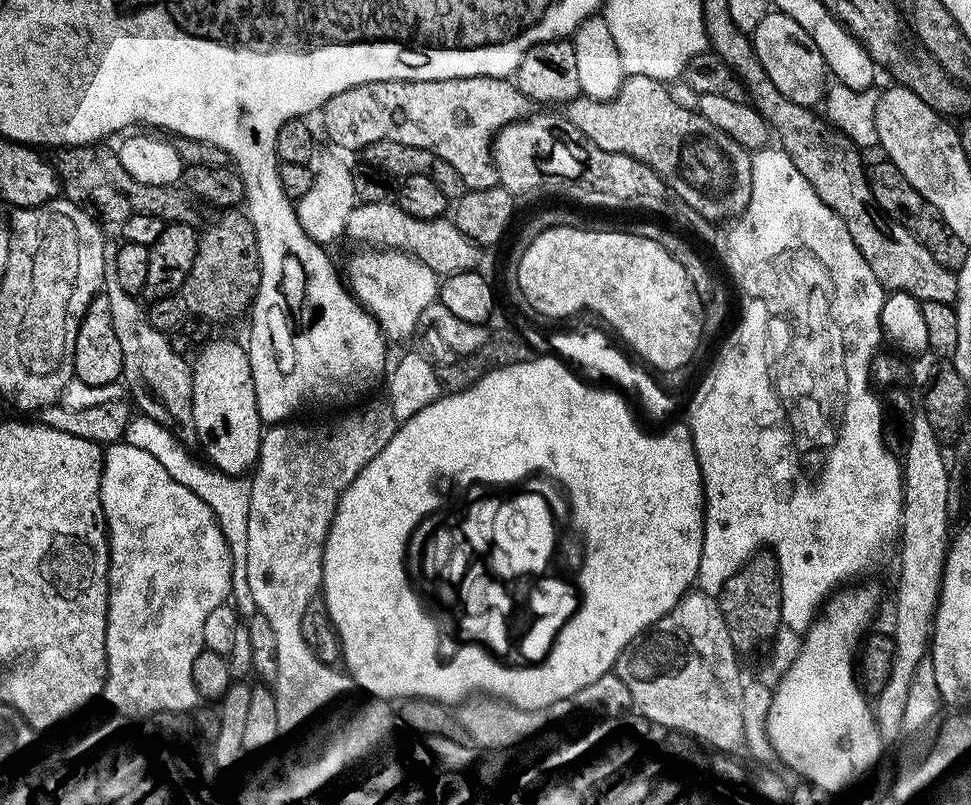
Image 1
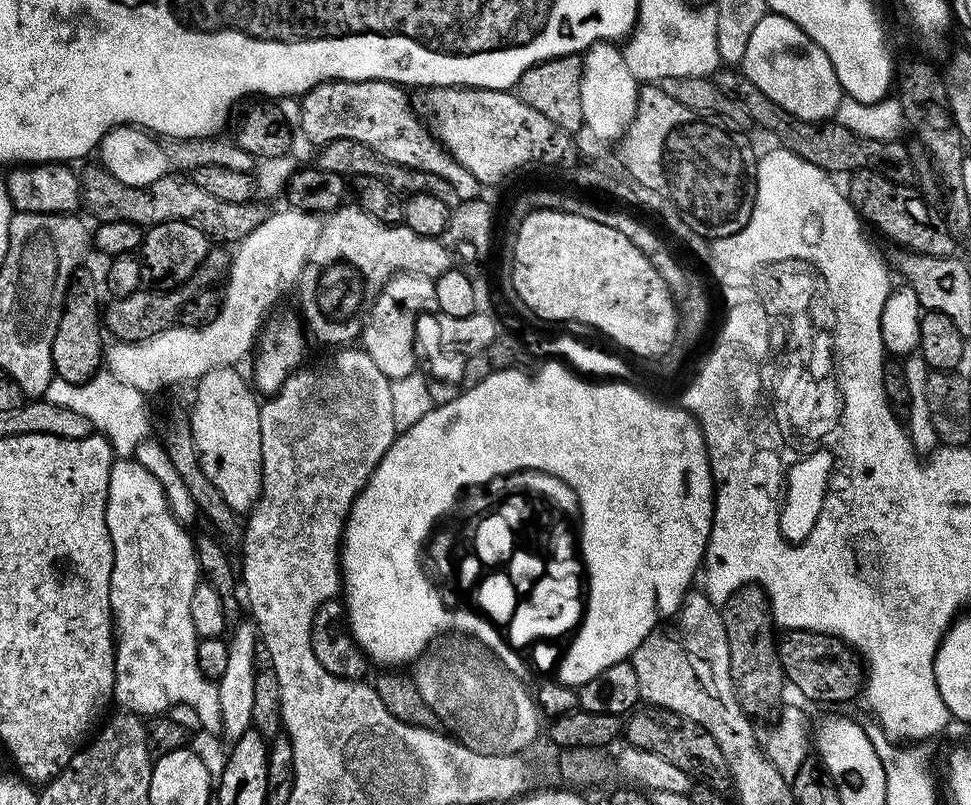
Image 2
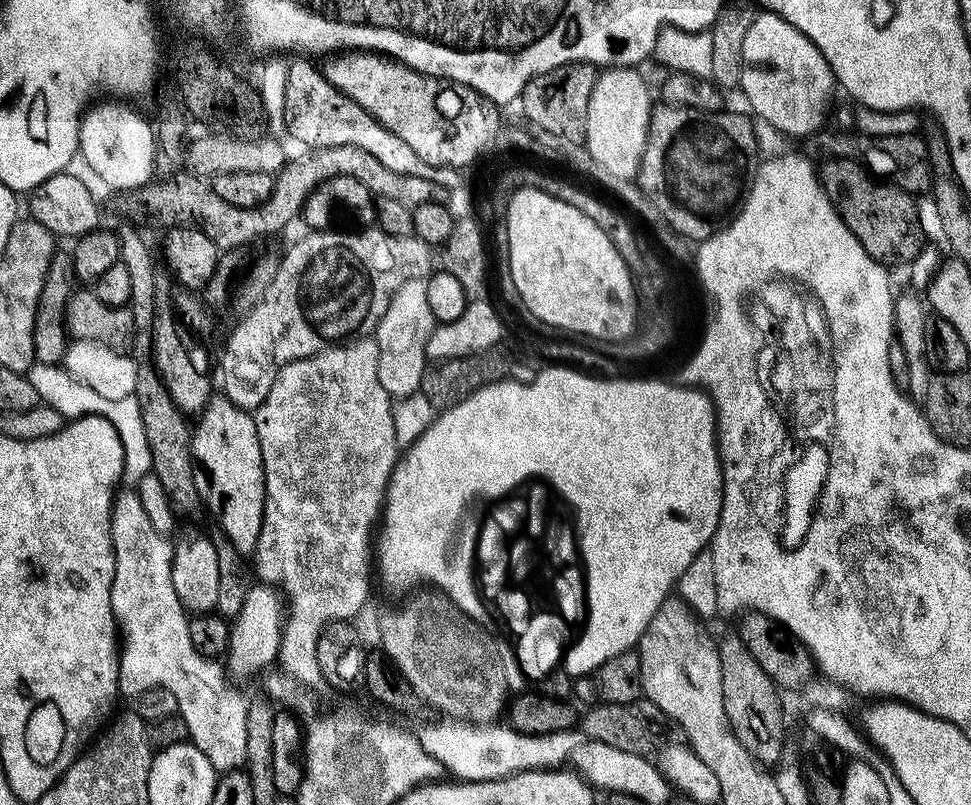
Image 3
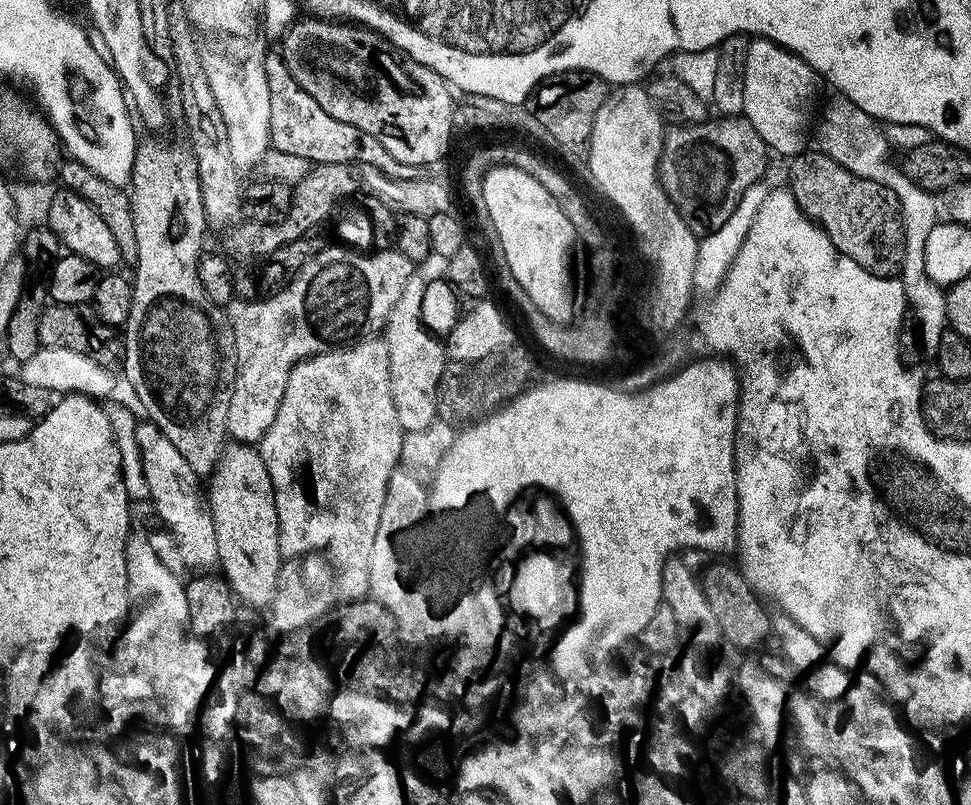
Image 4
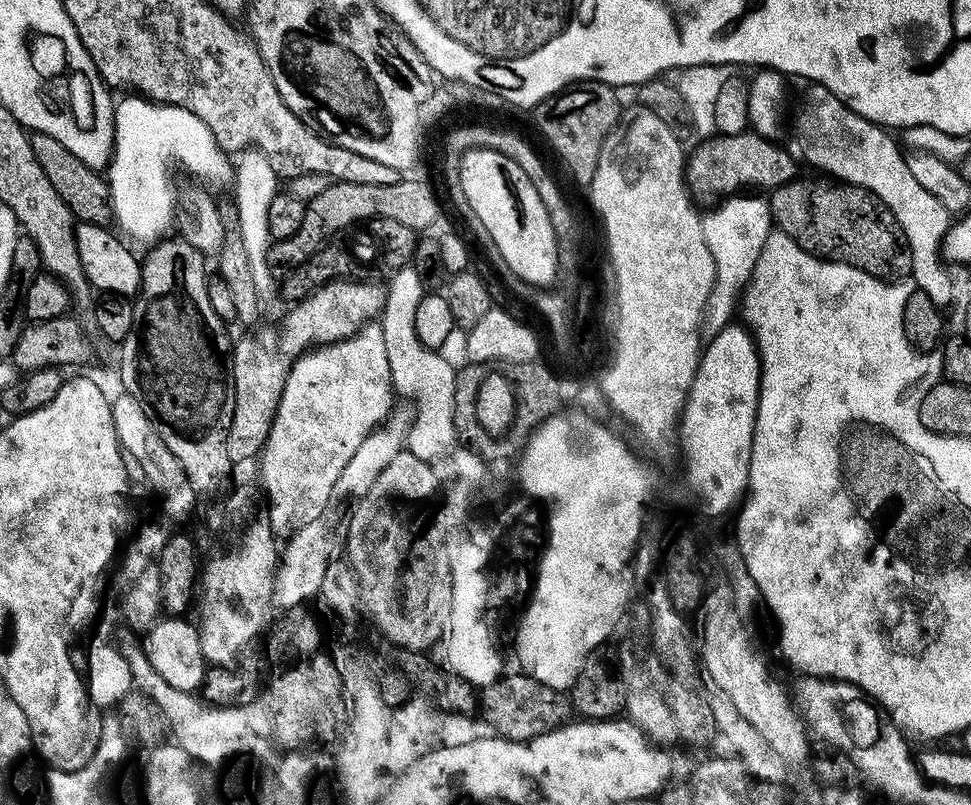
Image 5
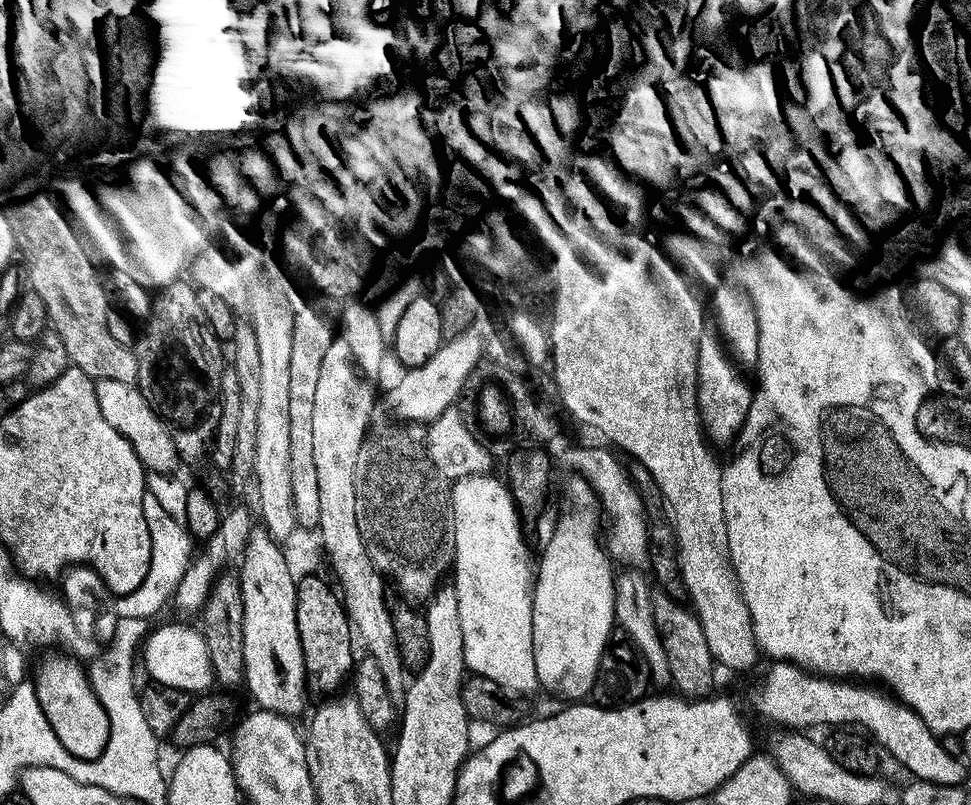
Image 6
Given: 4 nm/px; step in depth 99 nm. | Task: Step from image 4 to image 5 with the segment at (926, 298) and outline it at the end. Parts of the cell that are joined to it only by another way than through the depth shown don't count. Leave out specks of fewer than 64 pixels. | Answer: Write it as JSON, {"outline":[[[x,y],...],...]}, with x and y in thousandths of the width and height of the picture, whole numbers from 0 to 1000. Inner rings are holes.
{"outline":[[[836,107],[833,111],[833,114],[828,119],[828,130],[825,132],[824,140],[820,144],[820,155],[816,159],[816,175],[811,175],[812,188],[827,202],[829,199],[834,207],[846,209],[847,212],[854,214],[854,216],[849,215],[854,220],[870,229],[878,229],[881,234],[891,234],[896,241],[903,243],[917,261],[917,266],[921,266],[925,281],[929,281],[929,291],[933,291],[939,322],[937,347],[940,354],[952,361],[957,368],[958,375],[965,380],[973,380],[972,378],[978,376],[980,373],[980,343],[976,339],[977,329],[969,319],[969,303],[972,292],[976,288],[978,265],[962,241],[958,241],[941,221],[940,216],[937,216],[937,207],[934,206],[928,180],[923,174],[919,175],[913,169],[916,165],[907,155],[899,154],[897,149],[888,147],[880,137],[875,137],[855,112],[843,107]]]}

